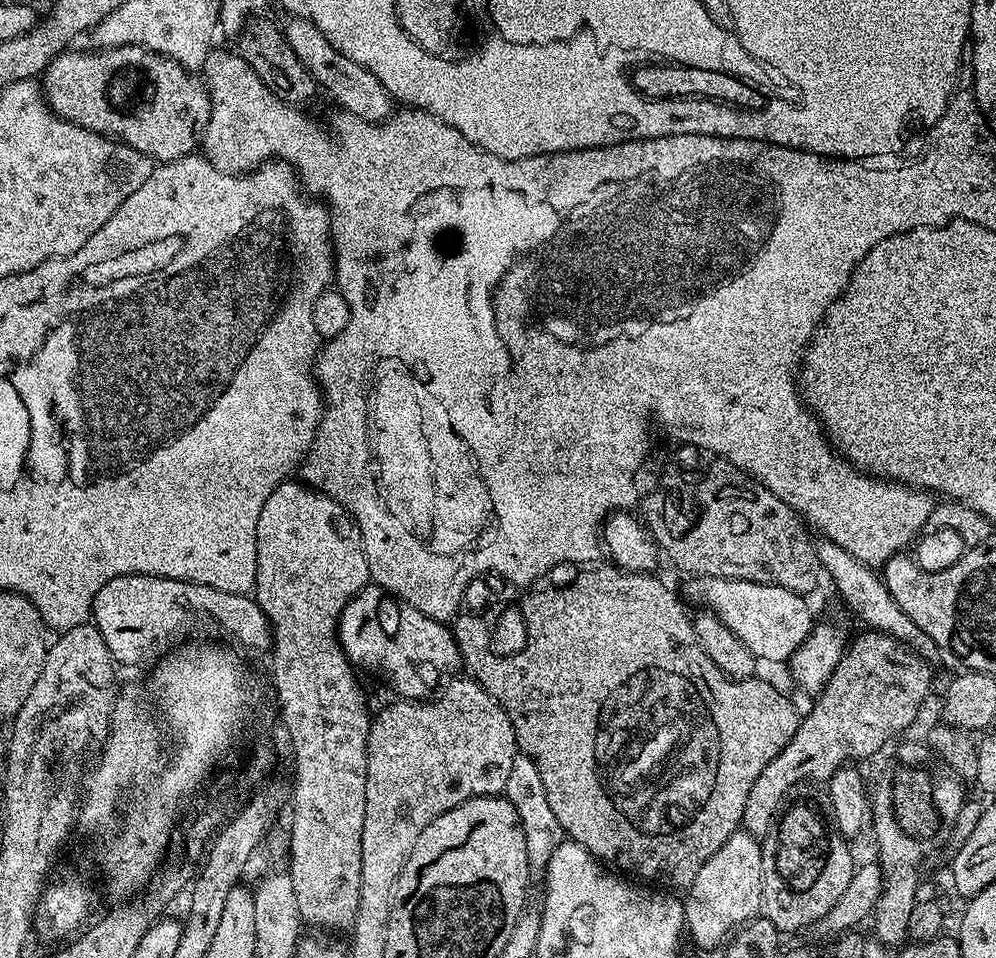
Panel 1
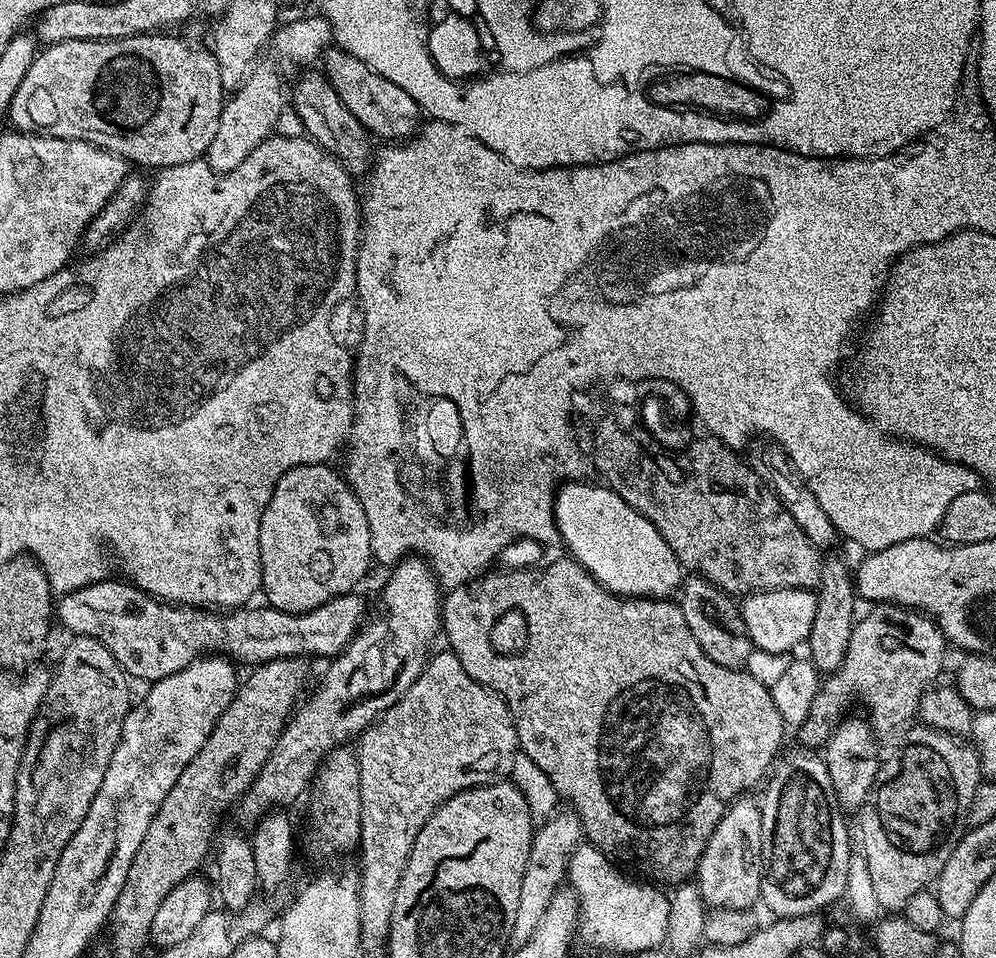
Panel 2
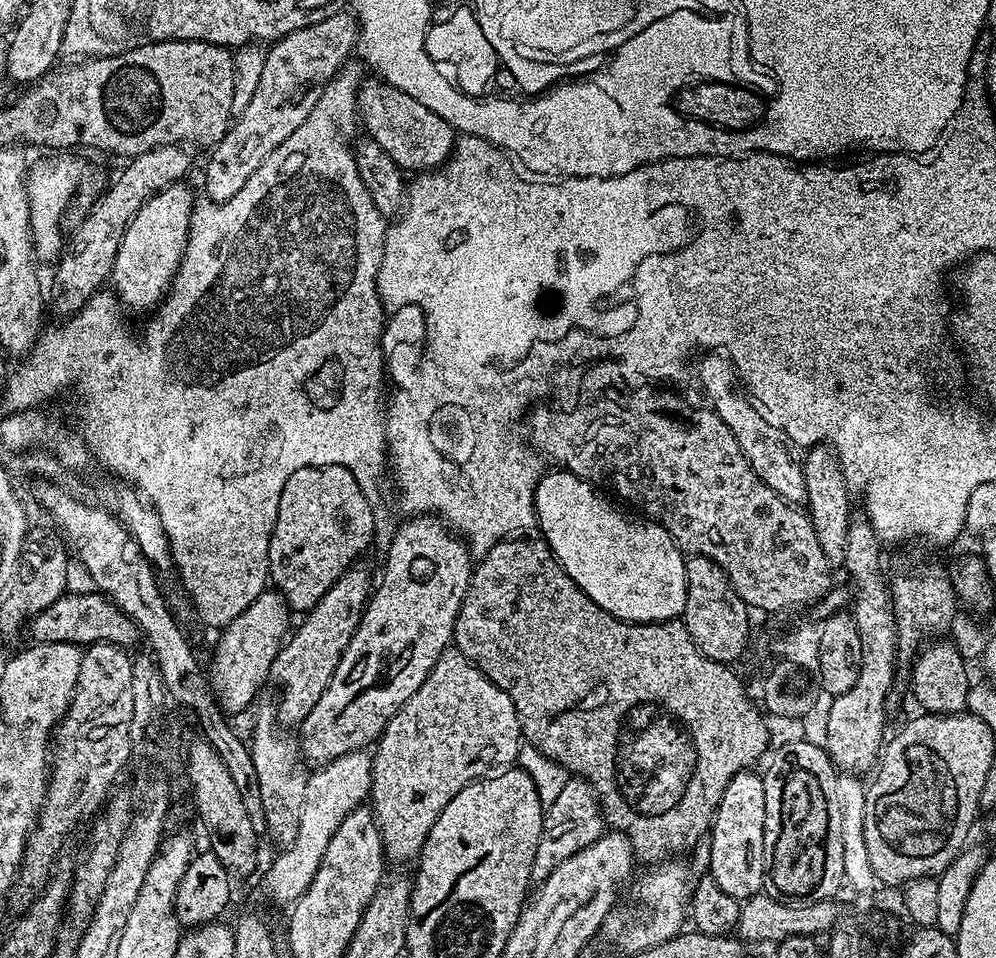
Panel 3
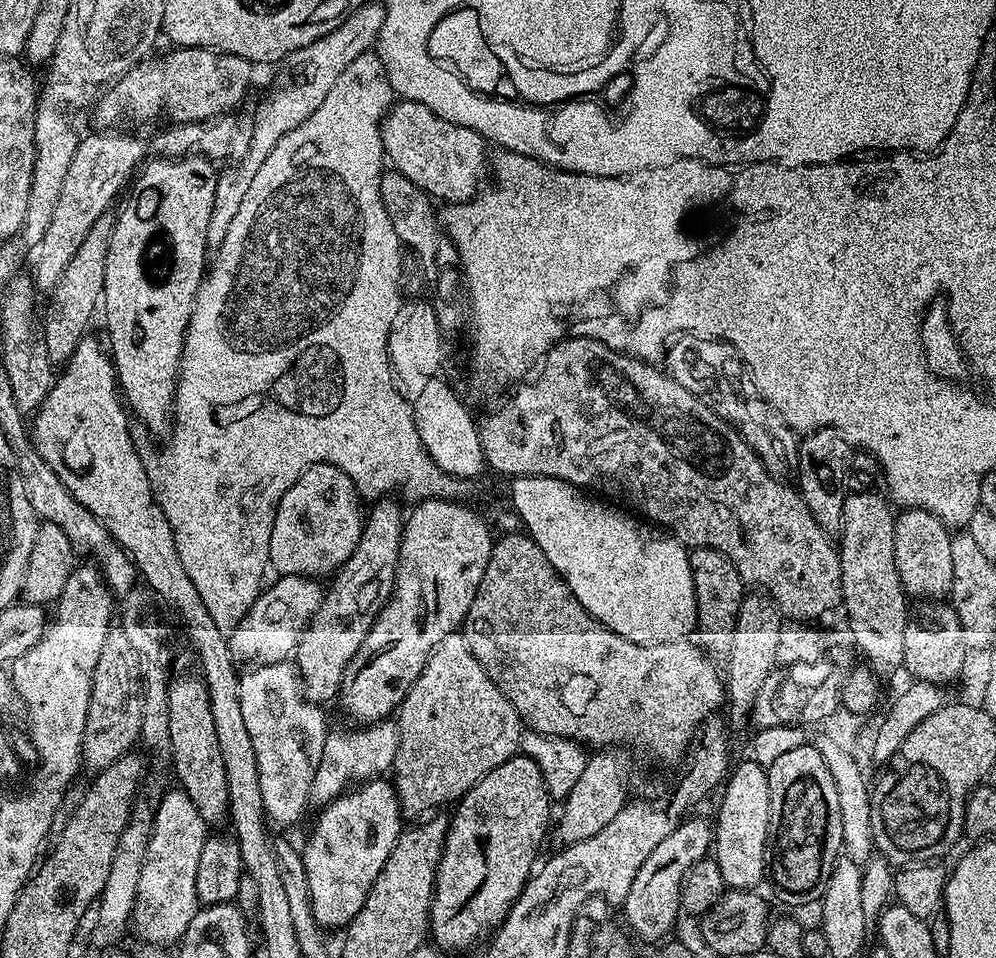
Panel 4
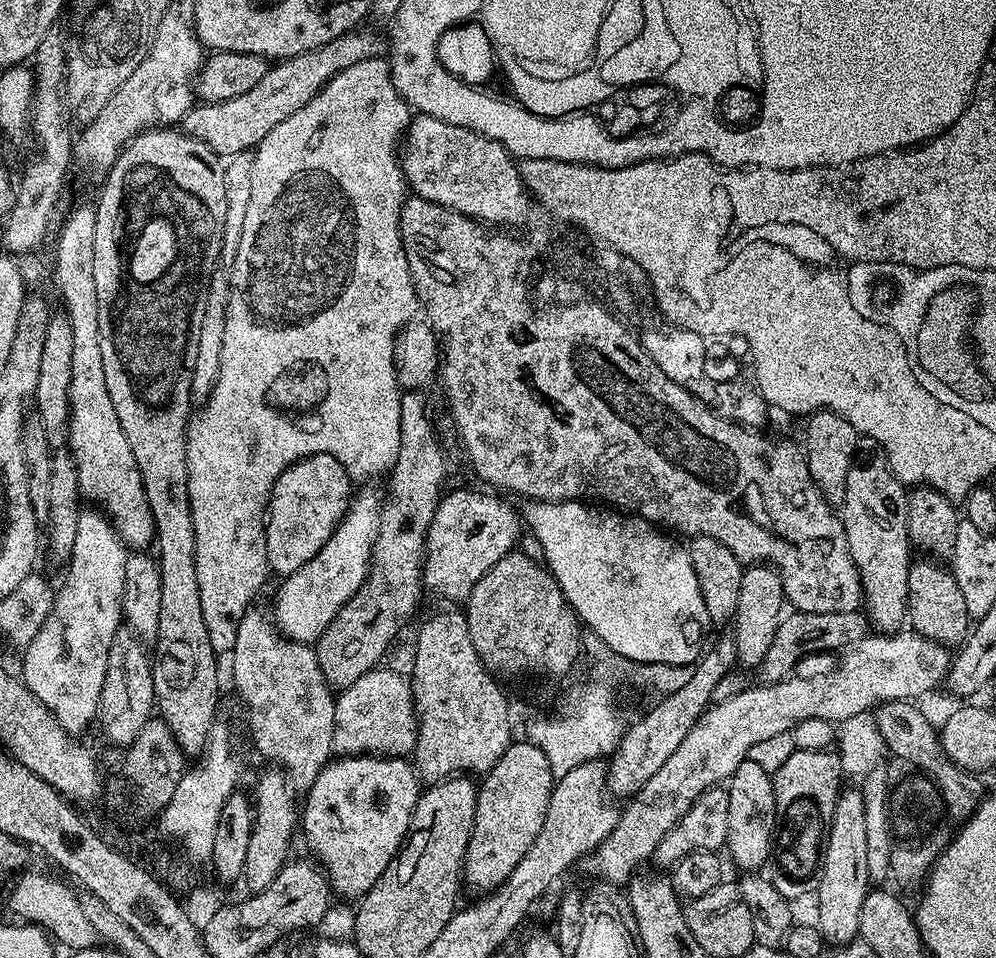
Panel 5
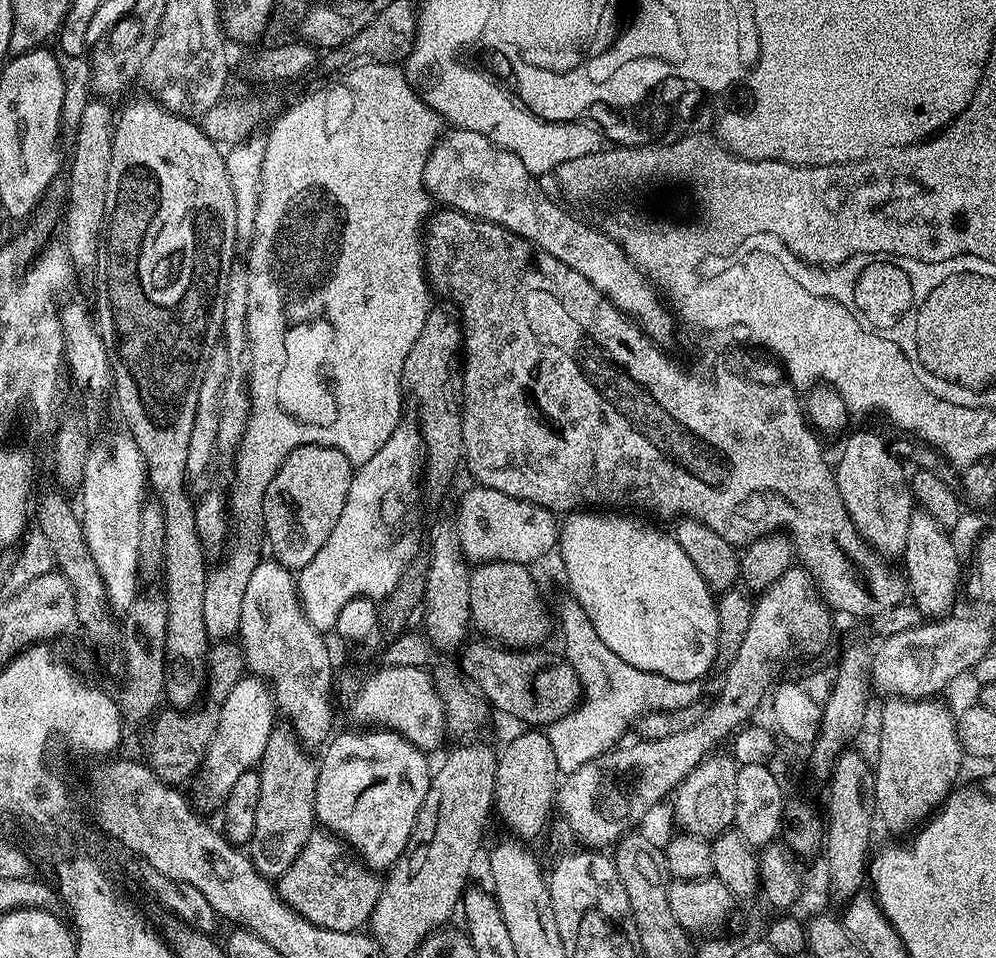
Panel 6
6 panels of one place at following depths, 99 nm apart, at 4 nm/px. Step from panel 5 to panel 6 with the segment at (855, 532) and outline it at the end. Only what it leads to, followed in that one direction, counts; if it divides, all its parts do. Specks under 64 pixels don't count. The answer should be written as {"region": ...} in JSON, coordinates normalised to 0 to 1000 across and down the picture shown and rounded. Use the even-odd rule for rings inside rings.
{"region":[[[859,451],[847,463],[843,477],[837,480],[839,506],[841,516],[845,516],[845,524],[853,537],[855,547],[863,554],[863,561],[872,570],[880,573],[889,582],[907,581],[910,570],[910,557],[914,553],[914,541],[918,533],[918,523],[913,498],[908,497],[909,485],[902,479],[899,471],[884,455],[876,451]]]}

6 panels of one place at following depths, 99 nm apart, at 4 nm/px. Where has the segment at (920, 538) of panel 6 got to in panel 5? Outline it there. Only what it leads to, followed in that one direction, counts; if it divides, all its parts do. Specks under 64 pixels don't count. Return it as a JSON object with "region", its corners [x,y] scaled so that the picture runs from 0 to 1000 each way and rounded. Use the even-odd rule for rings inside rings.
{"region":[[[936,582],[917,584],[912,591],[912,642],[915,659],[949,674],[964,674],[974,661],[974,642],[956,596]]]}

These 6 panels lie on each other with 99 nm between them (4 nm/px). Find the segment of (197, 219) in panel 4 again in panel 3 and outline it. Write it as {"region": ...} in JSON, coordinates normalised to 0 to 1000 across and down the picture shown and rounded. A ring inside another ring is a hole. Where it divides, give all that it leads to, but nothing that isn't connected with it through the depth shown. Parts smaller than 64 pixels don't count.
{"region":[[[185,190],[172,192],[167,198],[152,205],[143,215],[143,219],[135,223],[131,236],[127,236],[127,244],[122,244],[122,257],[118,257],[118,269],[114,269],[110,296],[113,296],[111,300],[126,323],[149,322],[152,317],[160,318],[169,302],[173,300],[173,293],[177,291],[177,283],[181,281],[189,256],[189,241],[193,235],[195,216],[193,200],[187,193],[188,191]]]}

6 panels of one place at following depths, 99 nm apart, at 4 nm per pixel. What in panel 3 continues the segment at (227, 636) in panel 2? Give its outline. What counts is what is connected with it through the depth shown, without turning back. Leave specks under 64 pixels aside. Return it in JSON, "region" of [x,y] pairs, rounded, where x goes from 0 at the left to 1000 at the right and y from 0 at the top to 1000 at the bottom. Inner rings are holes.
{"region":[[[95,616],[88,618],[72,618],[60,622],[58,628],[46,633],[30,648],[32,668],[37,672],[75,672],[87,674],[89,672],[118,672],[130,674],[139,667],[137,651],[114,633],[107,622],[100,621]]]}

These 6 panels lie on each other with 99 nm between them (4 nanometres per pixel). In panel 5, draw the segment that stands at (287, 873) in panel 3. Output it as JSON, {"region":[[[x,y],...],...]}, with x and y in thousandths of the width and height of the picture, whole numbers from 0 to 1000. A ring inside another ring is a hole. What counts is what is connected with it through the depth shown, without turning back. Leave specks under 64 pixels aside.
{"region":[[[379,695],[359,712],[340,719],[335,737],[334,782],[341,789],[401,789],[417,786],[420,757],[411,707]]]}

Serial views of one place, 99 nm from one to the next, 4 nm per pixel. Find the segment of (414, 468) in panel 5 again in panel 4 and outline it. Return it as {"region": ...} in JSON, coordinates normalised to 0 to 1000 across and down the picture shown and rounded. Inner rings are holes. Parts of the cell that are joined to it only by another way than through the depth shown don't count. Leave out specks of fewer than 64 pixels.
{"region":[[[398,520],[379,522],[370,530],[373,531],[370,534],[368,531],[355,578],[351,578],[348,587],[332,602],[333,611],[328,611],[321,636],[310,649],[295,682],[295,696],[301,703],[306,727],[322,737],[340,728],[347,699],[363,670],[367,670],[367,662],[371,662],[371,653],[376,653],[383,635],[394,623],[398,606],[407,531],[402,531]]]}

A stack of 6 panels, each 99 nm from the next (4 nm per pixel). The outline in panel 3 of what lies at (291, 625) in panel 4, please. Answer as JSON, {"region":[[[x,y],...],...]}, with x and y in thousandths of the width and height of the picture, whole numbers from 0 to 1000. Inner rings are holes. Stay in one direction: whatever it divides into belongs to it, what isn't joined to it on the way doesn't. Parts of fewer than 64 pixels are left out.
{"region":[[[267,616],[220,661],[221,669],[213,681],[211,715],[226,744],[243,742],[260,724],[265,710],[267,714],[275,687],[285,675],[291,660],[289,643],[291,636],[285,623],[276,616]]]}

